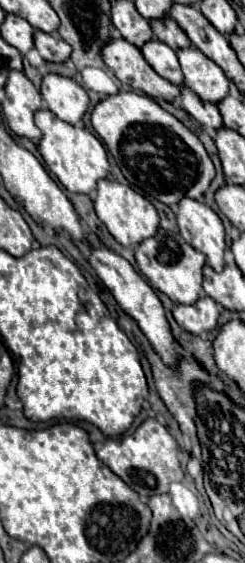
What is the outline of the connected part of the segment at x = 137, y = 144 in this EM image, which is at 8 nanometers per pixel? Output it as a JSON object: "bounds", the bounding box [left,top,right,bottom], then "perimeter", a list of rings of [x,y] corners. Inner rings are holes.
{"bounds":[91,92,215,208],"perimeter":[[[119,92],[101,100],[91,112],[91,124],[131,188],[165,206],[173,208],[185,196],[201,200],[215,178],[213,162],[199,138],[145,94]]]}

